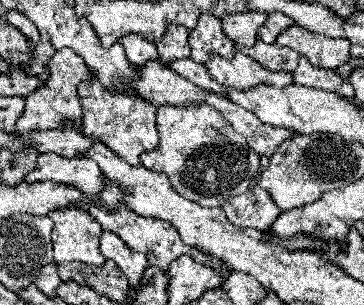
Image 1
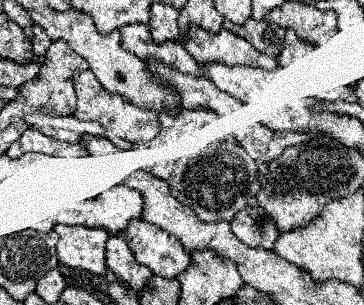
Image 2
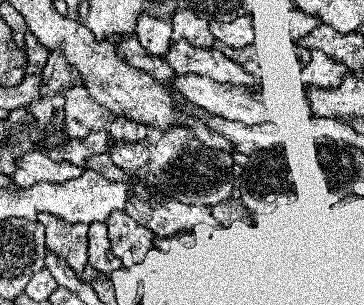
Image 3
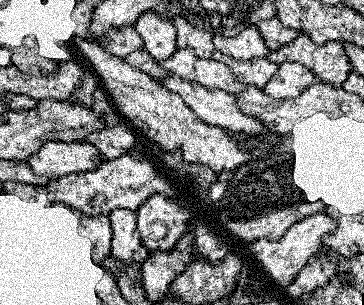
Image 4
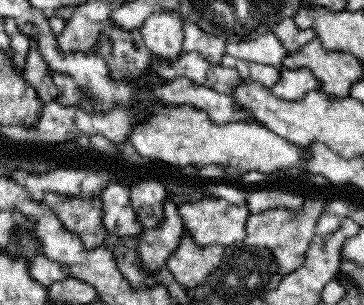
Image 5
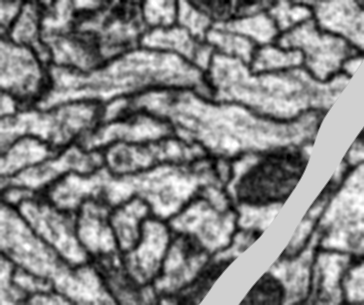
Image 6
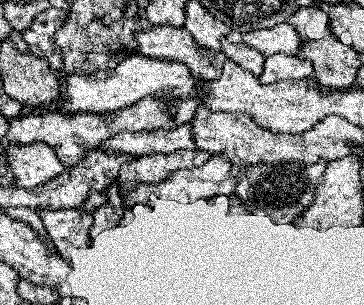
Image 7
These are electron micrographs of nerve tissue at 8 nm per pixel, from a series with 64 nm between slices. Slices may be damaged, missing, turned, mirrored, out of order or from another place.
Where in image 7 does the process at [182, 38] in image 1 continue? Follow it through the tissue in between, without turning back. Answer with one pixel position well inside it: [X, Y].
[168, 10]

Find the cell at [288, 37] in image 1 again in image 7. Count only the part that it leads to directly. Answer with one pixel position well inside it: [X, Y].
[335, 64]

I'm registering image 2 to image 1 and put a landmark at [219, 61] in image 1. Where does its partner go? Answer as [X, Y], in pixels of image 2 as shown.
[209, 43]

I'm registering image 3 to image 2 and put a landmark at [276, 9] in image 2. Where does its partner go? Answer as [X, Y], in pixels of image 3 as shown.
[304, 33]

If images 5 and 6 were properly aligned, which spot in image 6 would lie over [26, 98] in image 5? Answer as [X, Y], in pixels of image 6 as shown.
[20, 58]

